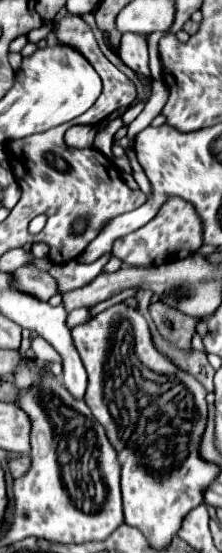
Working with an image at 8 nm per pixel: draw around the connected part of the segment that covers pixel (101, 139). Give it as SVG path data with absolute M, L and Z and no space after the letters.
M115 119L115 121L108 123L105 129L97 132L94 139L94 148L101 151L111 160L114 158L112 153L113 138L115 133L117 133L121 127L123 127L123 121L121 121L121 119Z

